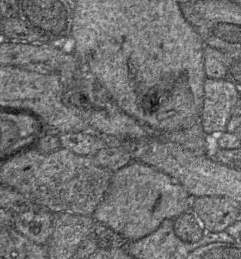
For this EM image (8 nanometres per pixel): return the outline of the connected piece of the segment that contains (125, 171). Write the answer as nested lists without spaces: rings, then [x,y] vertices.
[[[132,161],[112,174],[104,198],[91,217],[129,242],[139,240],[158,229],[165,219],[176,219],[190,211],[189,193],[177,181],[156,168]]]

